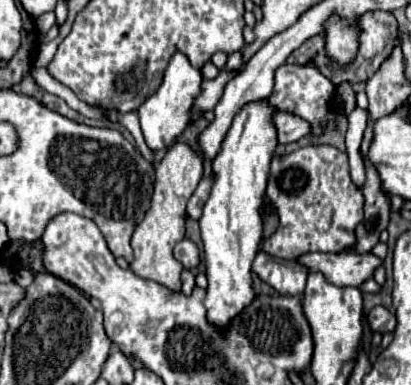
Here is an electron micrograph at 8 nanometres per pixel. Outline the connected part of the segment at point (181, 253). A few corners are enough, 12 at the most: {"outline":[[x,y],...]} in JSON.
{"outline":[[192,240],[176,244],[174,256],[188,270],[200,266],[200,250]]}

